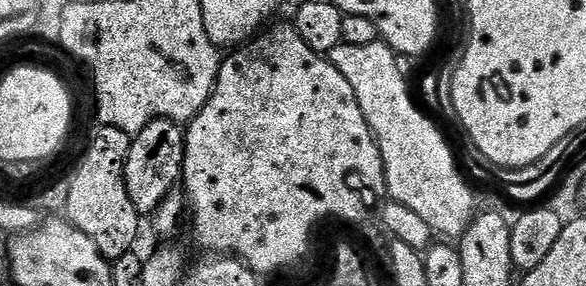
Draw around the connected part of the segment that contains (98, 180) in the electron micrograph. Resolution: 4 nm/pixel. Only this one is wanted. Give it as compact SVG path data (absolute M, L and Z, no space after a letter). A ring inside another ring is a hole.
M101 126L100 132L88 143L76 172L70 175L70 197L66 204L66 218L77 227L104 255L105 259L115 261L137 245L142 217L130 202L130 193L126 193L124 166L130 153L132 136L122 129Z

